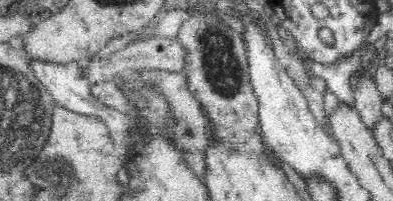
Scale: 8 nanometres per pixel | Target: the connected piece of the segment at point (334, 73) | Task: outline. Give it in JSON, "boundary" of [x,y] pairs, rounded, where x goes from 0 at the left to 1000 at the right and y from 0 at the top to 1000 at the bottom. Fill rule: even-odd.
{"boundary":[[[908,284],[870,303],[852,333],[802,323],[802,313],[781,299],[781,323],[786,323],[802,373],[830,398],[832,428],[852,468],[865,537],[885,537],[888,547],[906,547],[908,527],[908,493],[903,493],[903,453],[893,438],[896,393],[891,388],[893,358],[908,338],[903,318],[908,318]]]}

